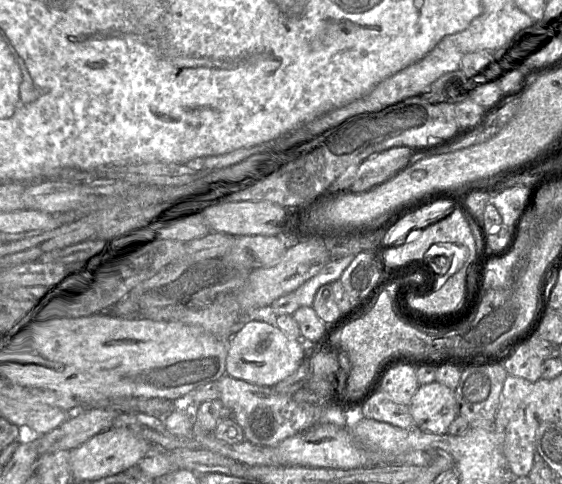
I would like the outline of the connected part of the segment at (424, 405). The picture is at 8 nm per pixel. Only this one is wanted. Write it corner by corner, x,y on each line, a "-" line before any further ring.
437,381
420,385
408,406
415,426
432,434
446,434
458,416
454,390

